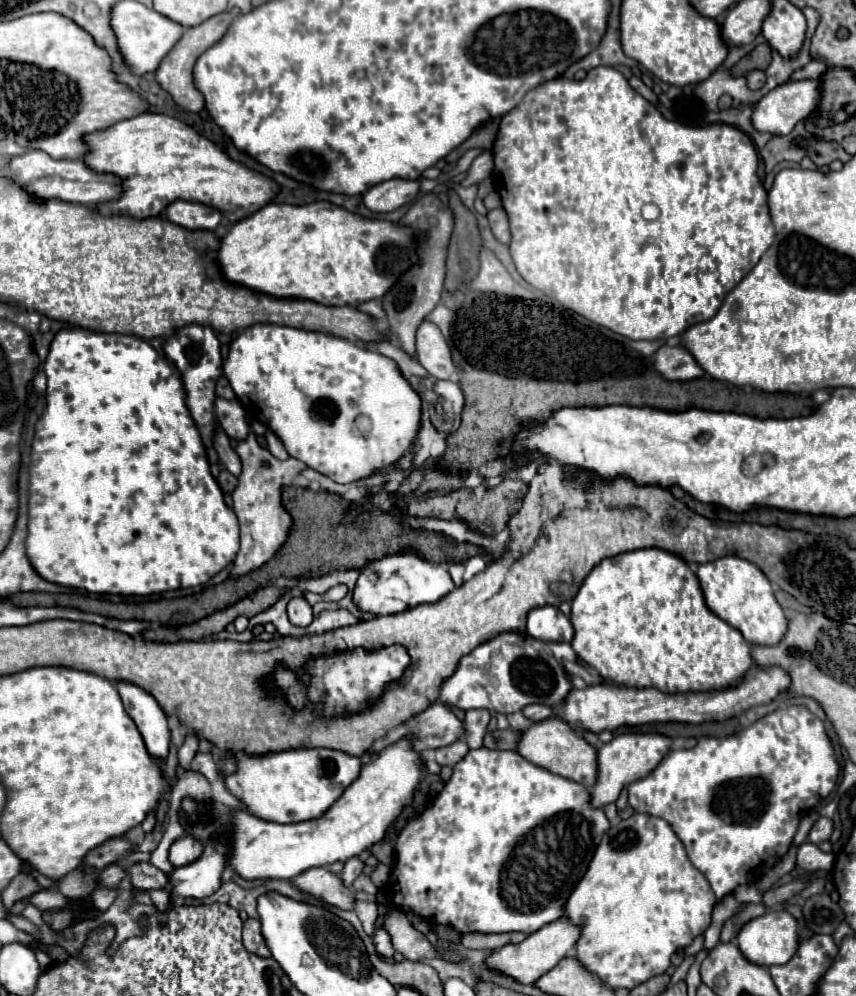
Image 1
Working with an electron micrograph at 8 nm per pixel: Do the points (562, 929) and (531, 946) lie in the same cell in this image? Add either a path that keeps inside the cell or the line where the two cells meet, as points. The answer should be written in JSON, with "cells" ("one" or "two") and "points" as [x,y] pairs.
{"cells":"one","points":[[546,933]]}

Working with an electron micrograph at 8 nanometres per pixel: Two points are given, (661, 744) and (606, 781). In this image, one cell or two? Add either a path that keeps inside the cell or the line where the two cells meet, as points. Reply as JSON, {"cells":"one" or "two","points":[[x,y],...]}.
{"cells":"one","points":[[651,746],[650,765],[606,782]]}

